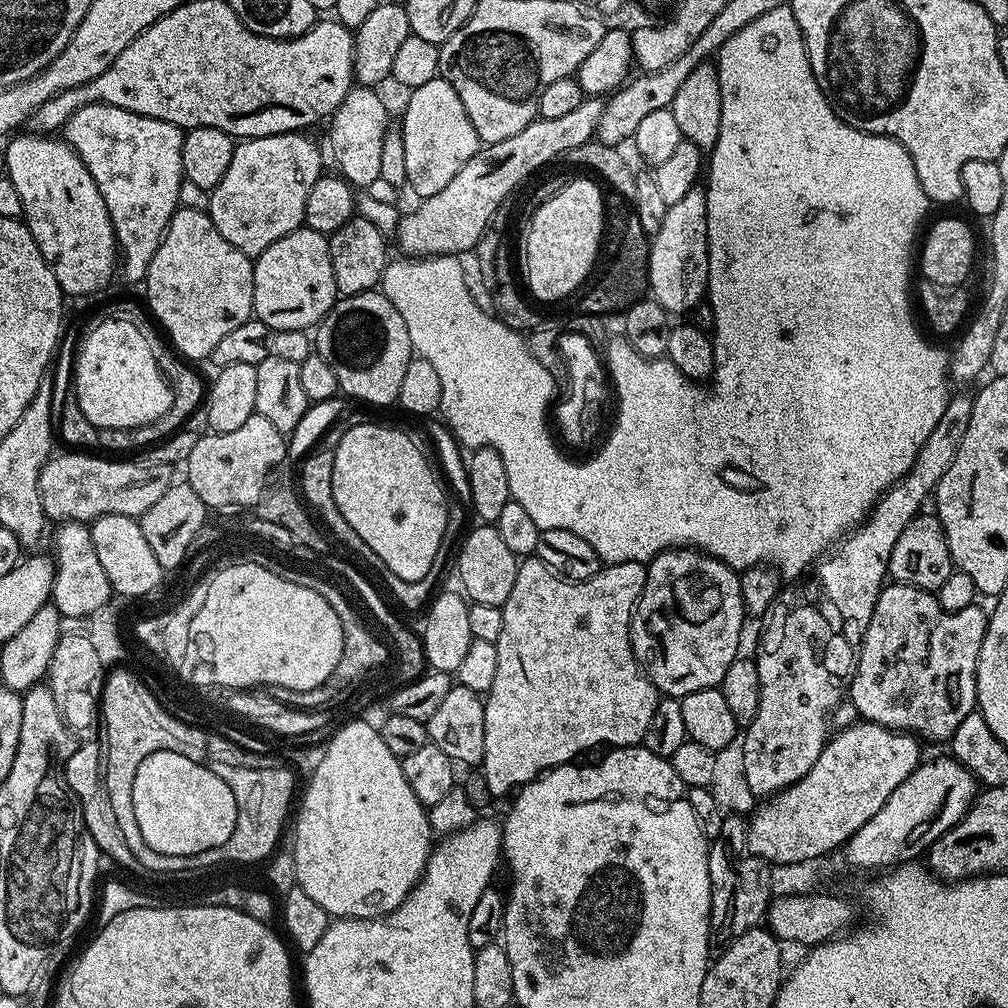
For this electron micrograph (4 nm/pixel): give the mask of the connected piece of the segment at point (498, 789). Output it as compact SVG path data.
M533 554L521 559L516 565L514 590L510 590L510 598L506 598L502 614L502 634L496 639L498 650L498 675L494 677L494 686L486 694L484 713L486 714L486 750L484 751L484 784L496 796L504 796L508 791L519 789L529 784L538 776L543 776L550 768L559 764L567 764L577 759L579 752L587 748L596 748L599 744L608 744L618 748L636 746L643 741L646 726L650 726L650 718L654 718L654 710L658 703L658 693L652 685L644 669L636 660L632 649L632 613L646 582L647 567L638 562L622 562L601 567L598 574L588 580L570 580L552 571L548 565Z

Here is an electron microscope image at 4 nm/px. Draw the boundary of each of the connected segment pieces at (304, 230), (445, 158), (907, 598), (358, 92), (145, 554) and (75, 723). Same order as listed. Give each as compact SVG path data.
M302 226L286 234L286 238L278 238L274 246L255 257L252 269L252 311L255 319L261 320L271 331L311 329L319 325L338 299L334 270L330 266L328 236L313 228Z
M444 77L413 89L400 125L406 153L407 187L423 200L438 194L480 149L477 131L458 92Z
M885 583L878 594L870 626L866 626L864 640L860 643L860 657L856 659L850 702L856 708L857 717L869 724L881 724L883 728L906 732L925 741L951 741L954 730L958 730L966 714L978 708L976 671L988 618L989 613L983 612L980 606L947 612L942 610L933 593L909 584Z
M353 86L348 91L342 106L332 113L330 125L332 124L332 156L336 159L339 175L347 180L349 184L357 189L364 190L370 182L374 182L380 177L382 140L390 125L388 119L388 108L384 105L384 100L379 96L377 89L372 86Z
M106 514L91 521L90 527L98 562L102 562L102 570L106 570L106 578L117 597L148 596L159 586L160 579L166 576L166 570L158 558L154 558L154 550L150 550L137 517Z
M76 633L73 636L61 636L58 646L54 646L54 658L48 667L46 683L54 694L60 716L69 732L79 734L88 732L92 723L97 723L100 707L100 692L104 689L106 668L98 660L93 643L87 634Z

